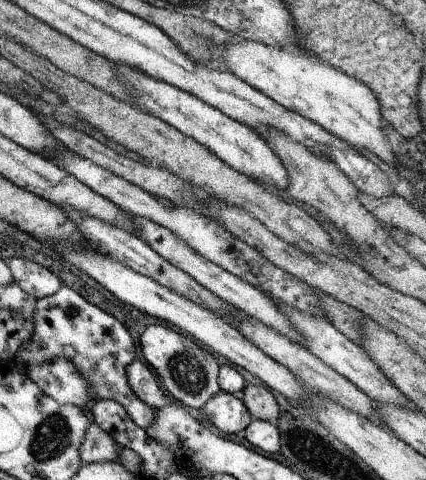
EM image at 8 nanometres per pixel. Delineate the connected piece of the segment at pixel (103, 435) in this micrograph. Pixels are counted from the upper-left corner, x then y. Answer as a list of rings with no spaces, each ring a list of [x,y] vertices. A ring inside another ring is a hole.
[[[94,421],[85,432],[85,441],[80,454],[84,464],[120,462],[118,454],[122,448],[112,434],[98,426],[97,422]]]

